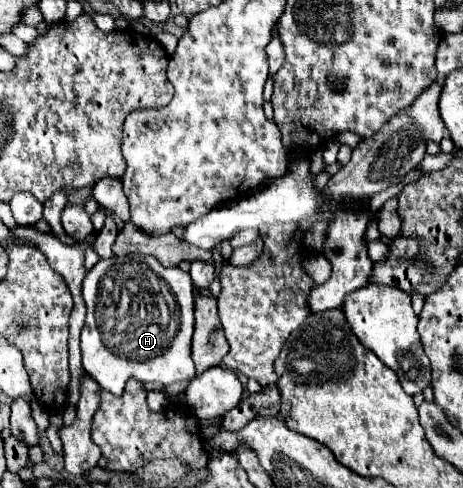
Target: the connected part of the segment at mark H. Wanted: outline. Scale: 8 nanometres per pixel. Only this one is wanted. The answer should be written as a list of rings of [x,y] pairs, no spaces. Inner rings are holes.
[[[112,256],[110,260],[100,260],[86,274],[82,298],[88,310],[82,328],[82,364],[86,374],[90,374],[102,390],[118,396],[130,376],[144,384],[172,384],[194,378],[194,362],[190,358],[194,284],[188,272],[178,266],[166,268],[154,256]],[[126,280],[136,280],[140,292],[132,298],[130,312],[118,318],[118,300],[114,300],[114,292],[120,292]]]

